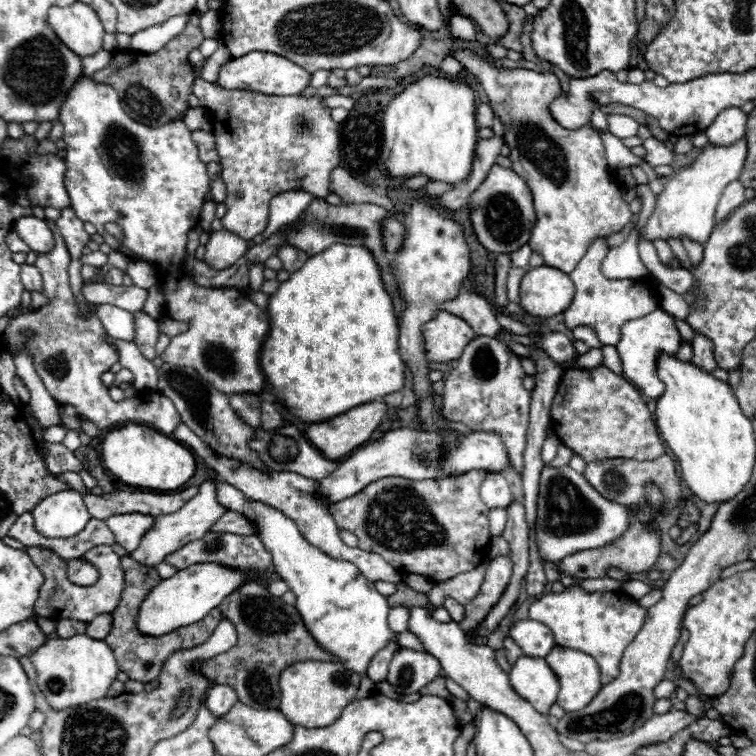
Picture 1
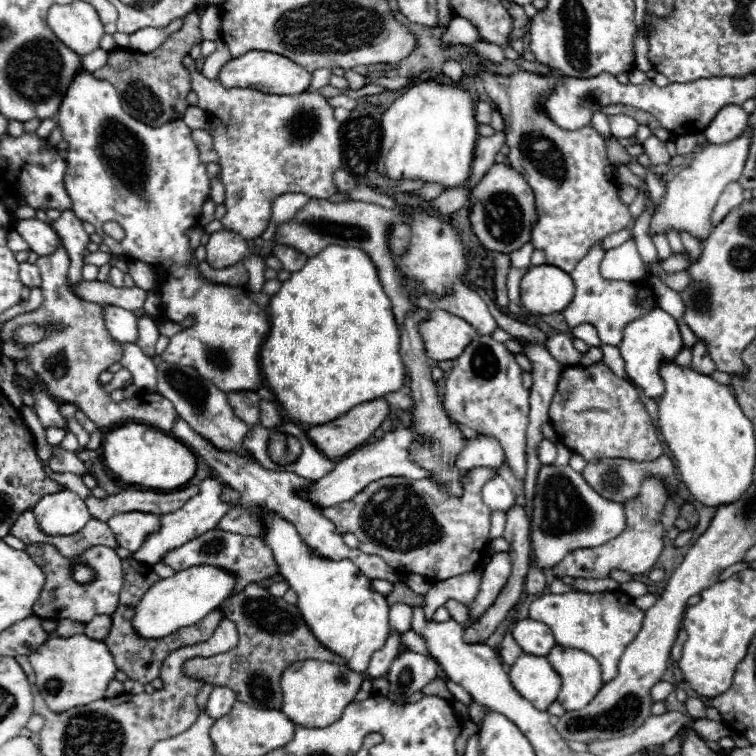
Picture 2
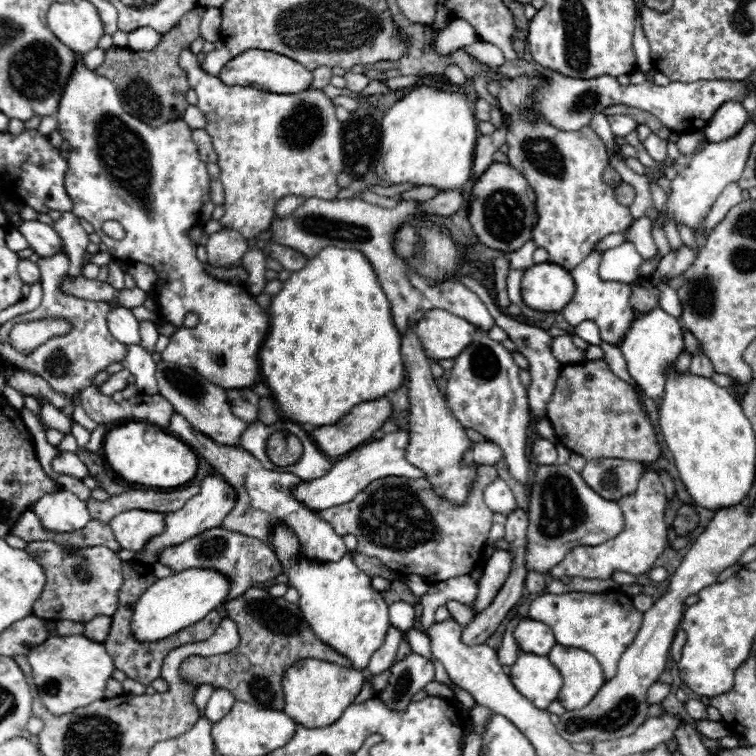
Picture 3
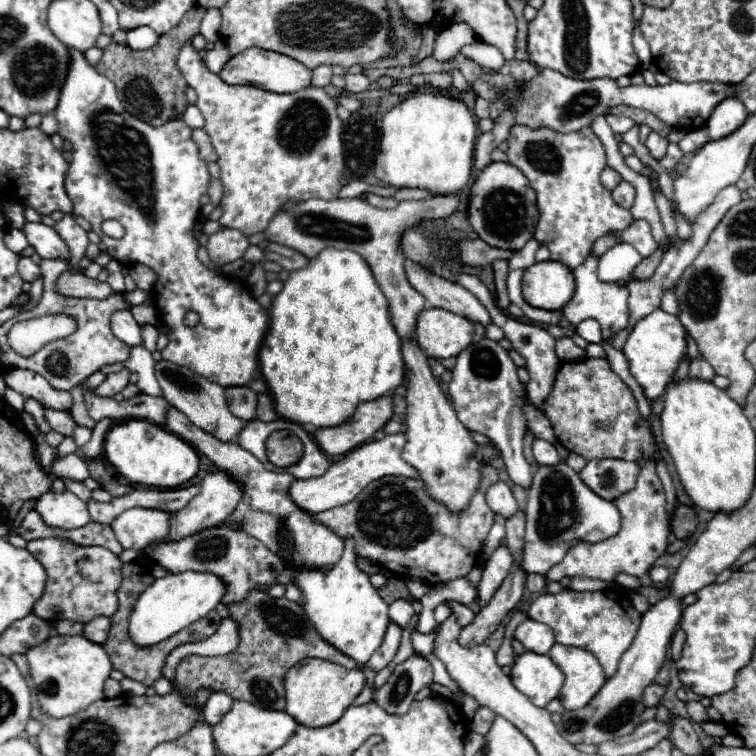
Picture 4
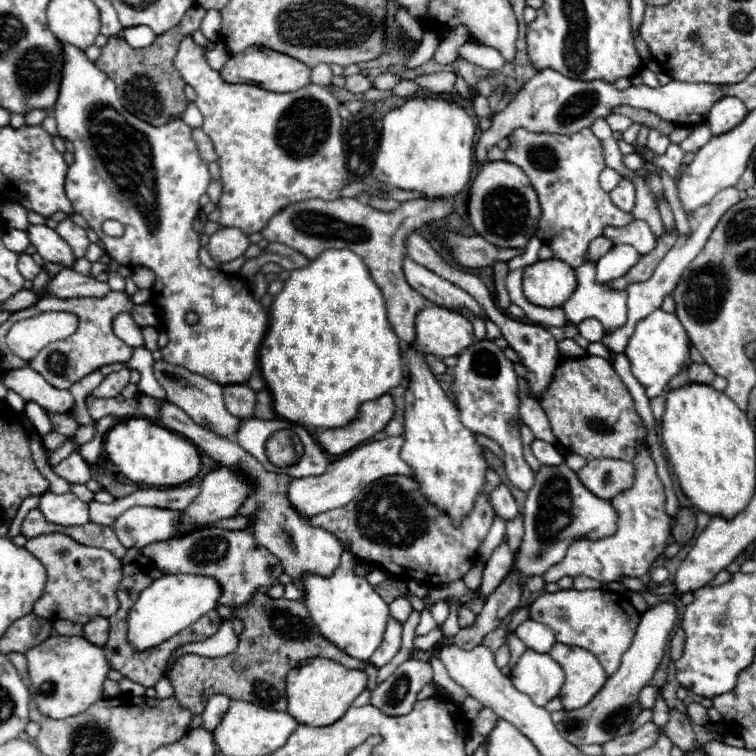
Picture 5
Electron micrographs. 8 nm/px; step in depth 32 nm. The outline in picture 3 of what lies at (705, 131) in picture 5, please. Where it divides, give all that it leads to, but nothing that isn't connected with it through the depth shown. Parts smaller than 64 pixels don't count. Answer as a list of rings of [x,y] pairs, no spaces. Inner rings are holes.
[[[700,132],[700,134],[688,134],[688,136],[680,136],[680,140],[676,142],[676,146],[678,146],[678,150],[682,154],[692,154],[702,140],[706,140],[704,132]]]

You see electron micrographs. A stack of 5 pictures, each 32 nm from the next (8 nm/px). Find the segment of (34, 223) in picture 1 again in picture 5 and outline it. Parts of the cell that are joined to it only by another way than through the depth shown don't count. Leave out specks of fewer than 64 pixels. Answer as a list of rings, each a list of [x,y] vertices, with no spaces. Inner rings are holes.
[[[28,224],[26,228],[30,244],[36,246],[36,252],[48,262],[62,262],[66,268],[74,266],[74,256],[70,246],[56,234],[54,228],[44,224]]]

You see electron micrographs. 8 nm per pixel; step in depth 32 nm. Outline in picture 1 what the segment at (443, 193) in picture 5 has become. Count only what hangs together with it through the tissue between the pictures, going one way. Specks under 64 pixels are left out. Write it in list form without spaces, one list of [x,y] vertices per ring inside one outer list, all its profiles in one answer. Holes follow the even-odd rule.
[[[426,74],[410,82],[388,104],[382,118],[382,166],[392,176],[424,174],[432,180],[458,184],[468,178],[476,148],[476,98],[460,78]]]

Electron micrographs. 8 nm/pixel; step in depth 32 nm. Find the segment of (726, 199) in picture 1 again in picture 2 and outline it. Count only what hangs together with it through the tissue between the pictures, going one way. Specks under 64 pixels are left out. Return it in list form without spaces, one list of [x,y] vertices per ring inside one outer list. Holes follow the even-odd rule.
[[[730,182],[730,186],[726,186],[726,190],[722,192],[722,196],[716,202],[716,208],[712,212],[712,226],[720,224],[726,218],[726,214],[742,202],[744,202],[744,188],[738,186],[738,182]]]

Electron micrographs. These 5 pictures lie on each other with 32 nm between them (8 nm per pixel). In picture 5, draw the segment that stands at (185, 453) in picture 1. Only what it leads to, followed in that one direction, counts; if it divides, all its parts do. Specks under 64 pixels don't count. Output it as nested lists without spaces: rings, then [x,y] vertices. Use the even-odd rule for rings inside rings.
[[[129,418],[114,425],[106,432],[104,452],[116,470],[132,482],[176,486],[200,472],[200,454],[190,442],[145,418]]]

